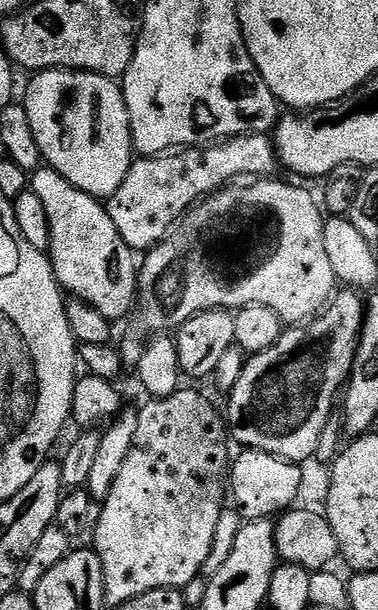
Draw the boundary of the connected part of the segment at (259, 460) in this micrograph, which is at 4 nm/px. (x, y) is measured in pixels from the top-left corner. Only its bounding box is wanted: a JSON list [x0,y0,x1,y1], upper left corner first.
[230,451,304,520]

